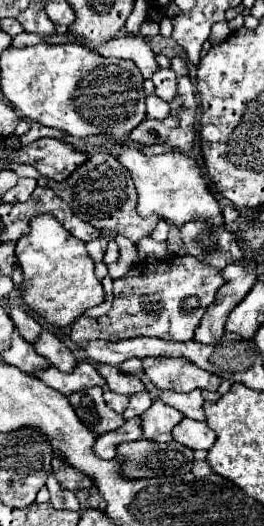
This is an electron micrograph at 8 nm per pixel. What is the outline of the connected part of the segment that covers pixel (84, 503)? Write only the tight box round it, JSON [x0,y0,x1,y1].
[76,486,106,510]

